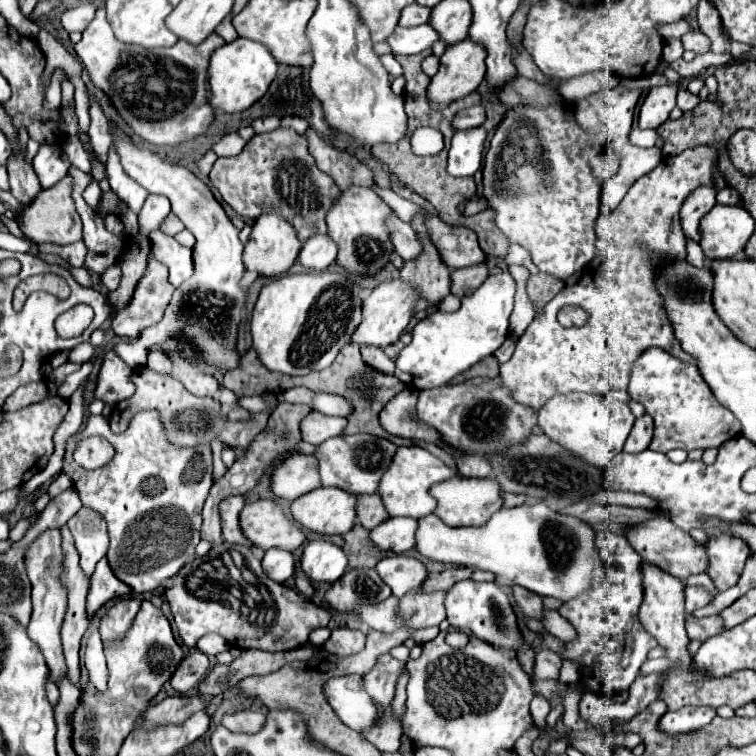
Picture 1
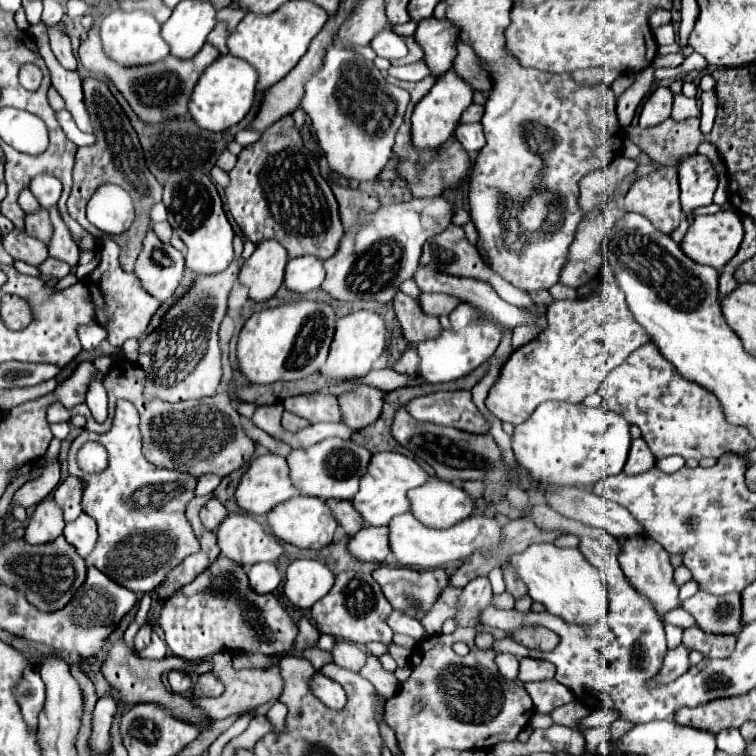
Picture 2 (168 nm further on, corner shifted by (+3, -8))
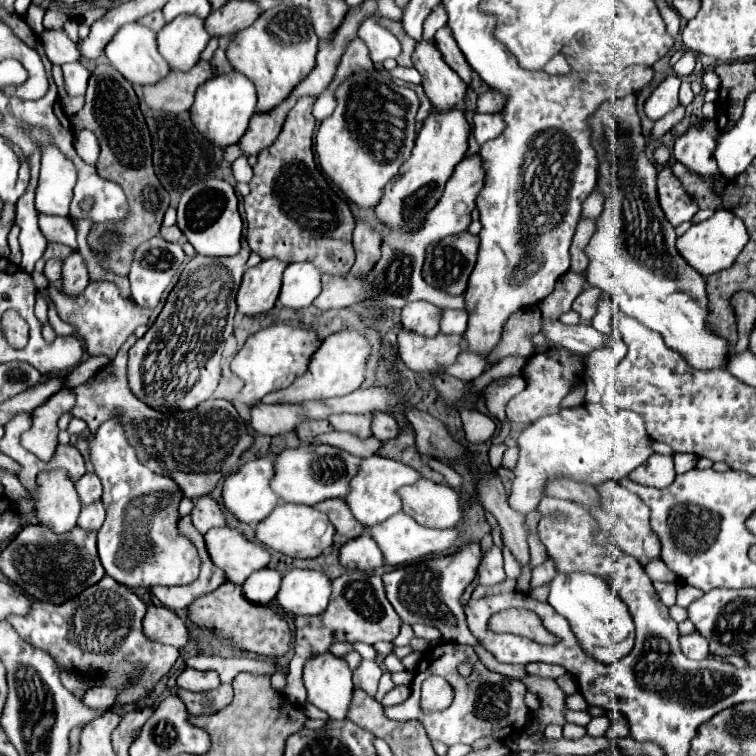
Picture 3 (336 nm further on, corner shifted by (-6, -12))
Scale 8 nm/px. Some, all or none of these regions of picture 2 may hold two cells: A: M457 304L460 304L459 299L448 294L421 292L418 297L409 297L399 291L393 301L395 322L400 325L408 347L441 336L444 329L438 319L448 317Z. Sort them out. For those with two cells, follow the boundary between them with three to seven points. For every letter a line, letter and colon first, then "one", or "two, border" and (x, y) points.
A: two, border (416, 297), (418, 305), (425, 313), (438, 318)

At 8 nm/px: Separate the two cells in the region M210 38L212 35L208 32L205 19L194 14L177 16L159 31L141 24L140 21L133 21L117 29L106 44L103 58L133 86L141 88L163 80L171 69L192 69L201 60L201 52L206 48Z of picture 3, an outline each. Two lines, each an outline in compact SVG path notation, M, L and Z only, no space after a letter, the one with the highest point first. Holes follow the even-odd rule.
M182 14L157 31L158 49L171 69L188 71L201 60L201 52L212 38L205 19Z
M140 21L129 22L117 29L112 39L106 44L103 58L105 62L116 68L121 76L125 76L128 82L138 88L156 84L157 81L163 80L171 70L168 61L159 52L157 31L141 24Z

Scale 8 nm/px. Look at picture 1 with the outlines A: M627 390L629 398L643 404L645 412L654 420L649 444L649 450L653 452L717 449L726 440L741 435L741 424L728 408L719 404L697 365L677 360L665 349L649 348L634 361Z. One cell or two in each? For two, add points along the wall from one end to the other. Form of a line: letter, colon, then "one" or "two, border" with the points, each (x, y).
A: one

